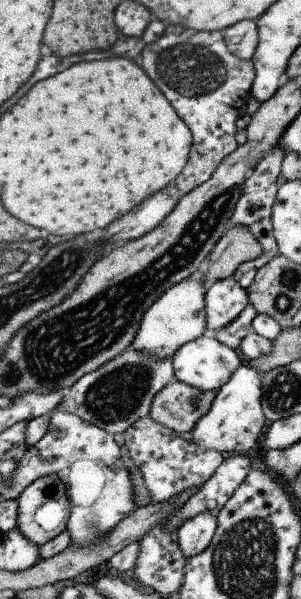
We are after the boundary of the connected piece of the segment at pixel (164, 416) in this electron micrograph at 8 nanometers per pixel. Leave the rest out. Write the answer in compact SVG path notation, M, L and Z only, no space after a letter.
M180 380L165 385L151 403L149 416L175 433L191 431L214 403L216 392L201 390Z

